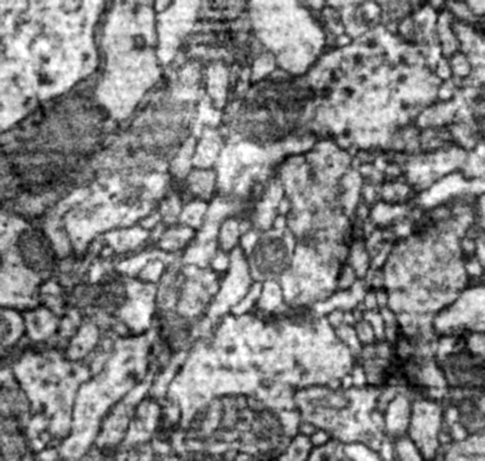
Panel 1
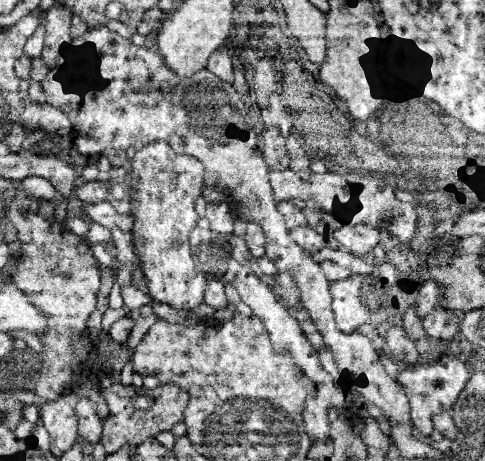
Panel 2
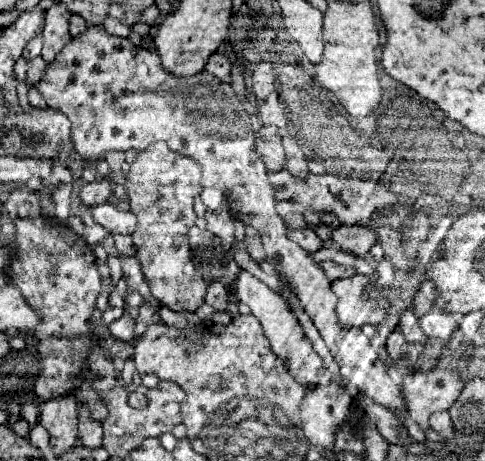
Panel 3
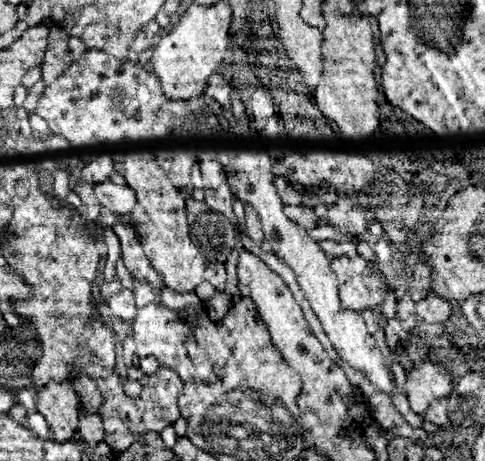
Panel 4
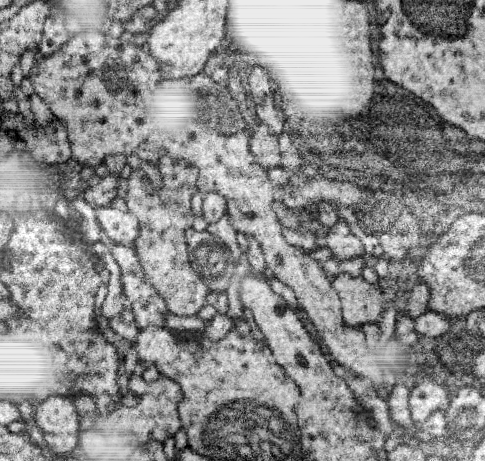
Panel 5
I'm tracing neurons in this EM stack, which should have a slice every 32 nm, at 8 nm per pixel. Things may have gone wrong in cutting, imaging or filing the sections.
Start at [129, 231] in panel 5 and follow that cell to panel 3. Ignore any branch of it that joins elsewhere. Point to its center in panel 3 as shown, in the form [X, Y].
[114, 221]

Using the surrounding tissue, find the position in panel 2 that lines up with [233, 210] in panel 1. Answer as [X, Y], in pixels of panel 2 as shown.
[251, 210]

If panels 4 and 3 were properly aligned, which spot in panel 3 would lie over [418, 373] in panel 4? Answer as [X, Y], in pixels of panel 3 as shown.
[419, 385]

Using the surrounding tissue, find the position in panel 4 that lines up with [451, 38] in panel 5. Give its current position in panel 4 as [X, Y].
[452, 60]

